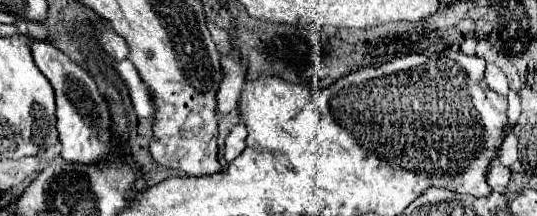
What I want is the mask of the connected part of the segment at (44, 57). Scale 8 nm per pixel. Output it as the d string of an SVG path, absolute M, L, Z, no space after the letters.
M31 39L29 47L31 47L31 55L33 55L35 65L51 81L51 85L55 89L57 131L59 131L59 139L63 145L61 157L65 161L73 161L73 163L87 163L87 161L97 163L113 147L113 137L109 131L111 119L109 119L107 105L103 103L103 95L99 91L99 85L87 75L87 71L83 67L79 67L75 61L71 61L55 45Z

